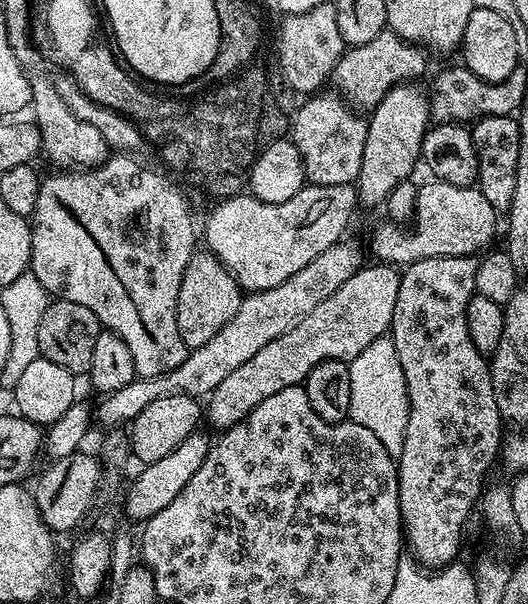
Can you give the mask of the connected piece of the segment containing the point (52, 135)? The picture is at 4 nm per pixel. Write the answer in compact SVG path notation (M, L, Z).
M42 72L29 73L30 77L30 106L29 111L34 112L32 116L33 123L37 124L38 132L42 135L42 146L45 155L50 155L50 160L62 170L85 170L95 166L101 166L108 158L108 149L104 142L104 134L100 134L100 130L96 130L96 126L88 126L88 122L80 122L80 118L76 118L76 114L72 114L72 110L68 110L68 102L64 102L64 98L60 98L60 90L56 90L54 80L46 77Z

